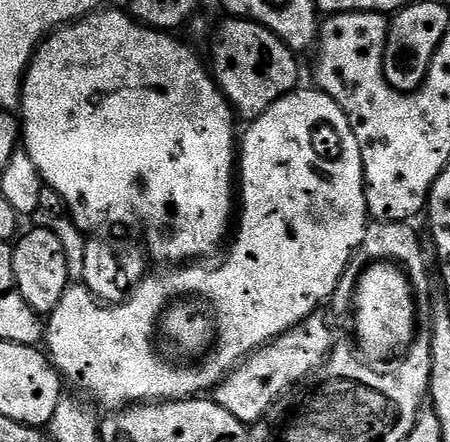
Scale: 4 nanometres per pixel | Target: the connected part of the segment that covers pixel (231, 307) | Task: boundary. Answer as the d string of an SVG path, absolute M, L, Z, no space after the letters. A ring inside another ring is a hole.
M297 88L285 98L273 102L272 107L258 115L253 122L247 123L242 137L238 142L238 217L234 222L234 233L223 251L224 259L217 266L200 266L204 264L176 264L171 268L160 268L157 274L149 273L140 279L136 289L128 295L125 302L119 304L101 304L83 284L69 285L62 300L52 309L46 318L46 329L43 341L48 342L46 353L52 360L53 366L59 372L61 379L80 390L89 390L109 411L115 412L129 404L151 404L153 402L174 402L177 398L194 398L211 391L230 371L236 369L249 354L259 350L260 347L294 328L302 317L300 311L300 274L304 270L304 311L305 315L317 313L321 309L320 302L327 303L336 291L342 272L352 259L352 252L362 242L366 228L370 224L366 196L364 195L364 169L362 168L362 152L358 148L358 140L354 140L354 132L348 125L348 118L338 108L338 104L330 96L326 96L318 88L303 90ZM324 122L332 129L336 137L336 147L333 148L333 158L320 158L316 155L316 146L312 141L316 133L323 128Z

